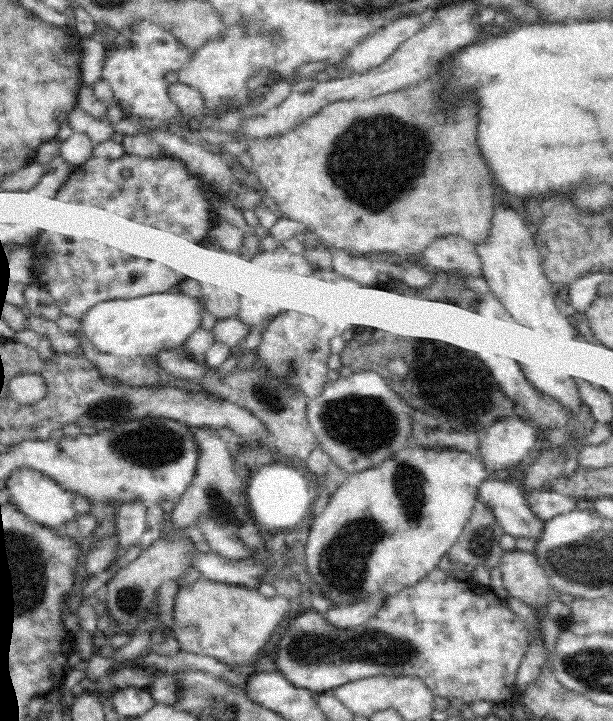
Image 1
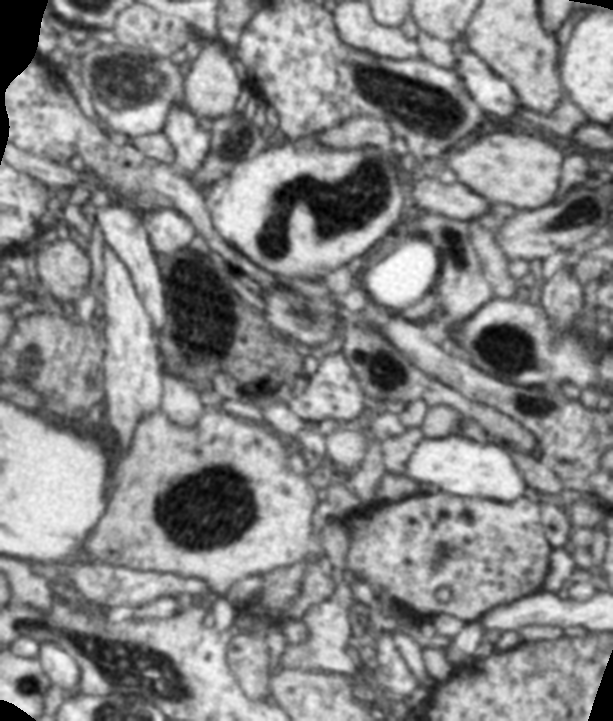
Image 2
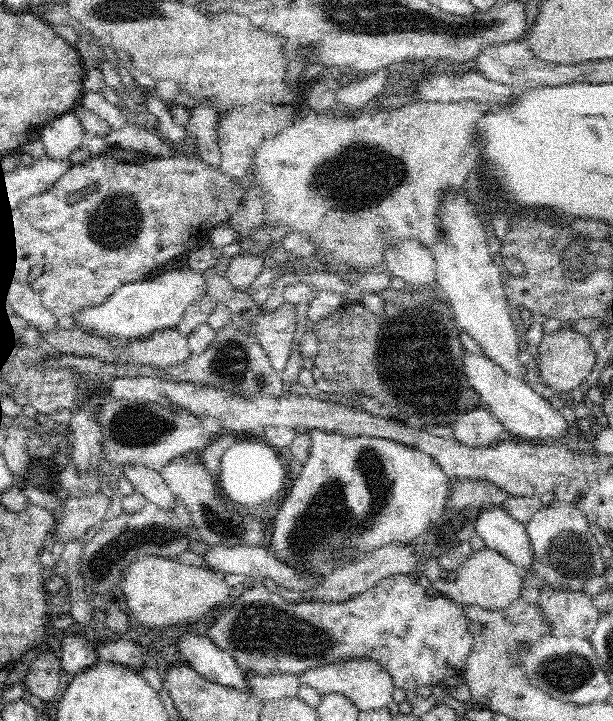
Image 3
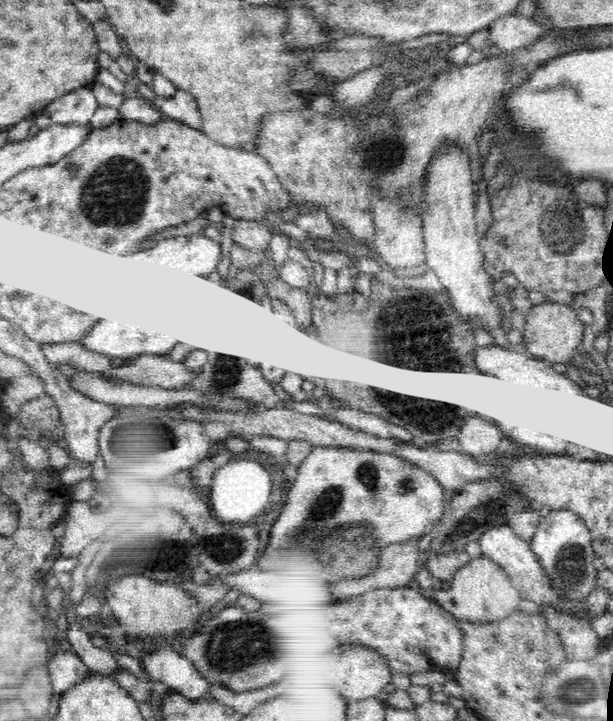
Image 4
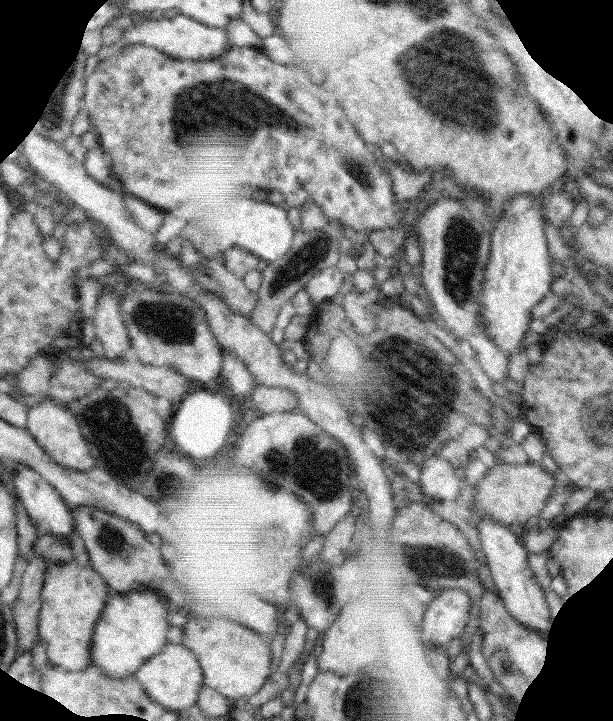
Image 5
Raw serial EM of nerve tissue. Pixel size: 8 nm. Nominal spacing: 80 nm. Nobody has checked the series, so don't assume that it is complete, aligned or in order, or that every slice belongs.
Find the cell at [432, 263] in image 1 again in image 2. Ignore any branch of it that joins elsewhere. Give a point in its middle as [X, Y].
[179, 402]

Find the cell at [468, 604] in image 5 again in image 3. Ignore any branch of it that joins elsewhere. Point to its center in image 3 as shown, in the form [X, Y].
[567, 555]

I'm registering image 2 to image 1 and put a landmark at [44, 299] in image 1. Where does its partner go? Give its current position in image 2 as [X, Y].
[550, 534]

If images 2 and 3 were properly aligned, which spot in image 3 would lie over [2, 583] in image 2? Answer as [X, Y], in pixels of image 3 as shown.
[529, 55]

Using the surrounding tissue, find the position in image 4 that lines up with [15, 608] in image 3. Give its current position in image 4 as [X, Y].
[10, 634]

